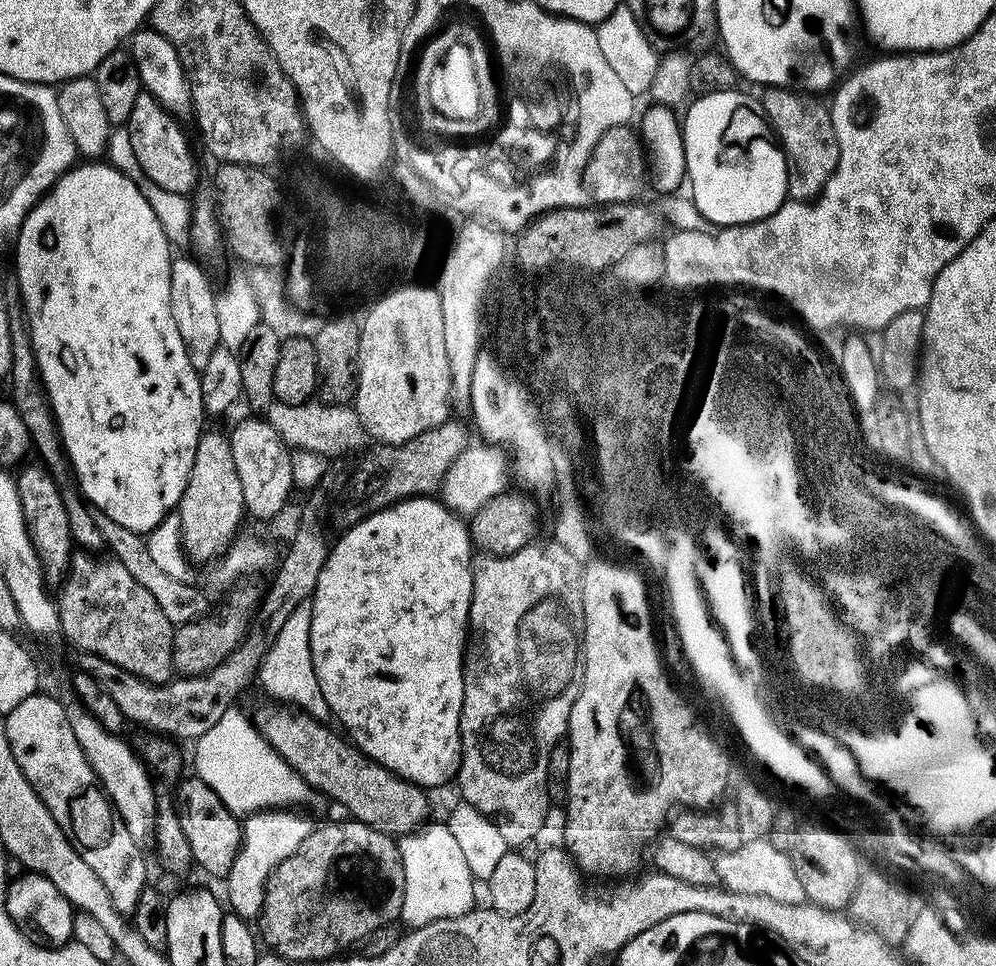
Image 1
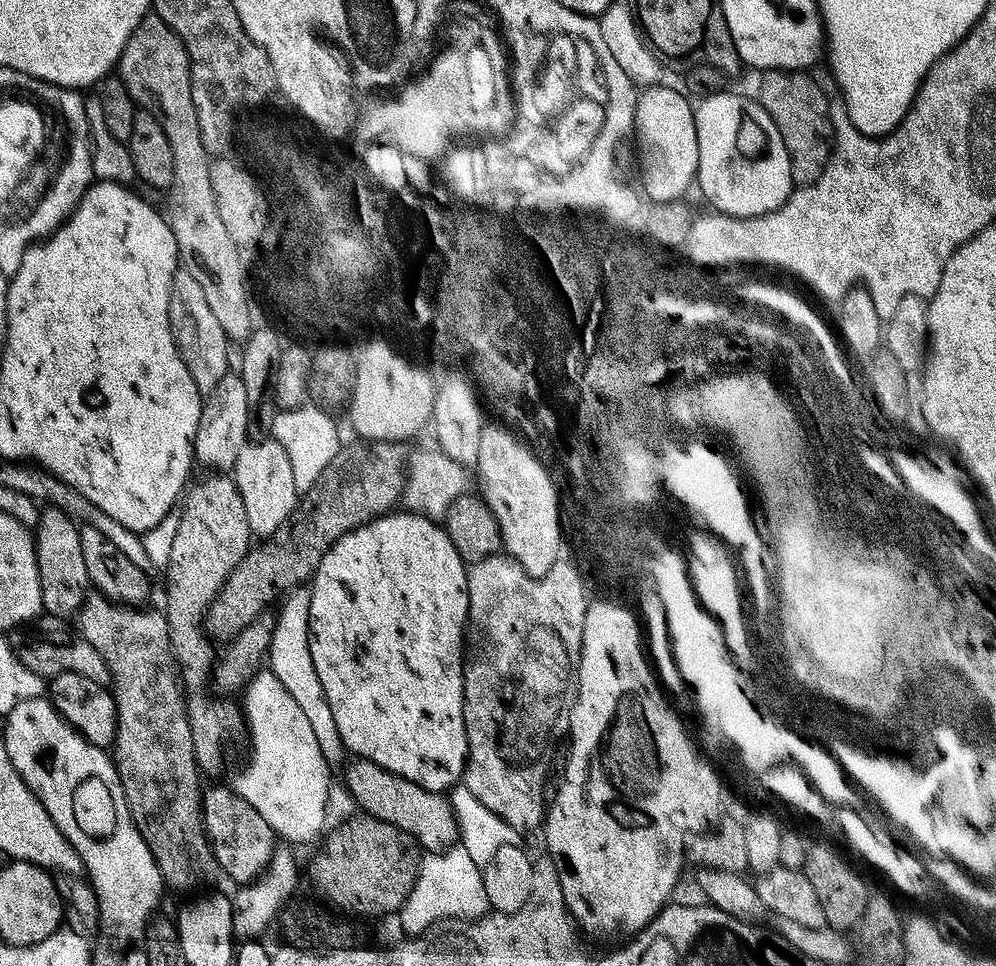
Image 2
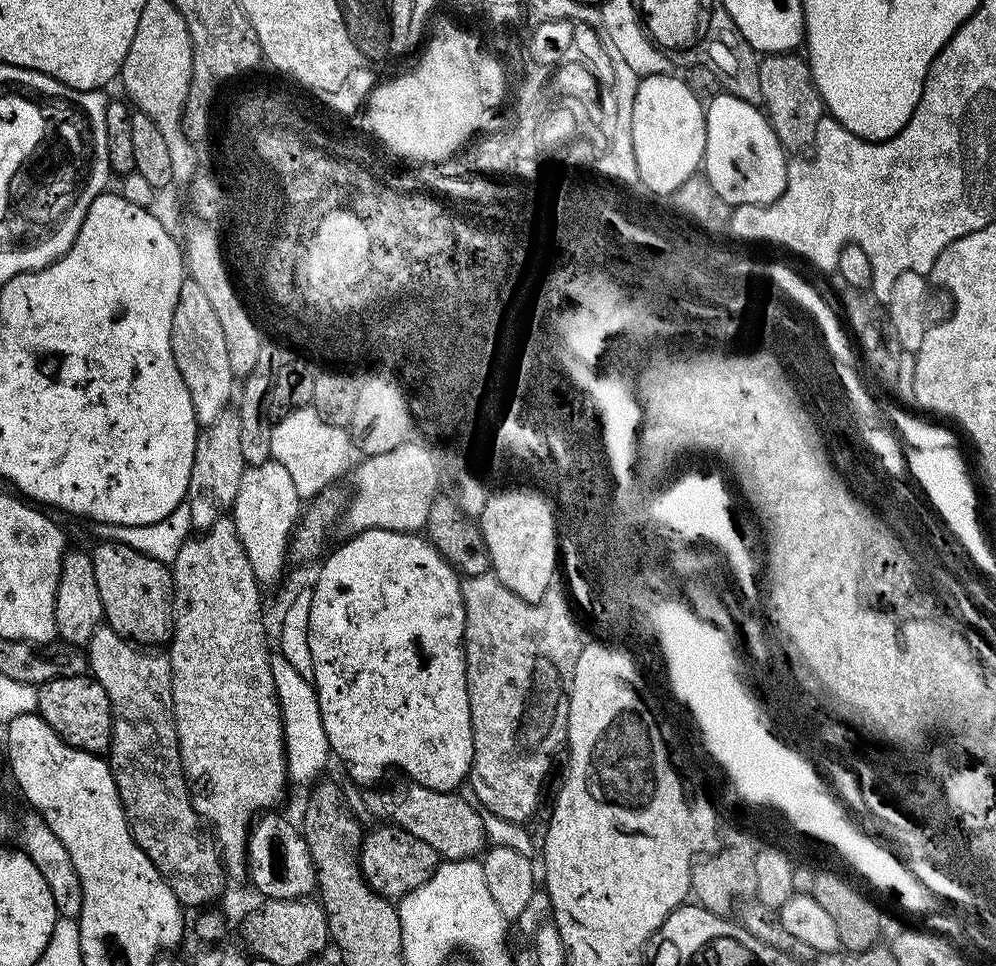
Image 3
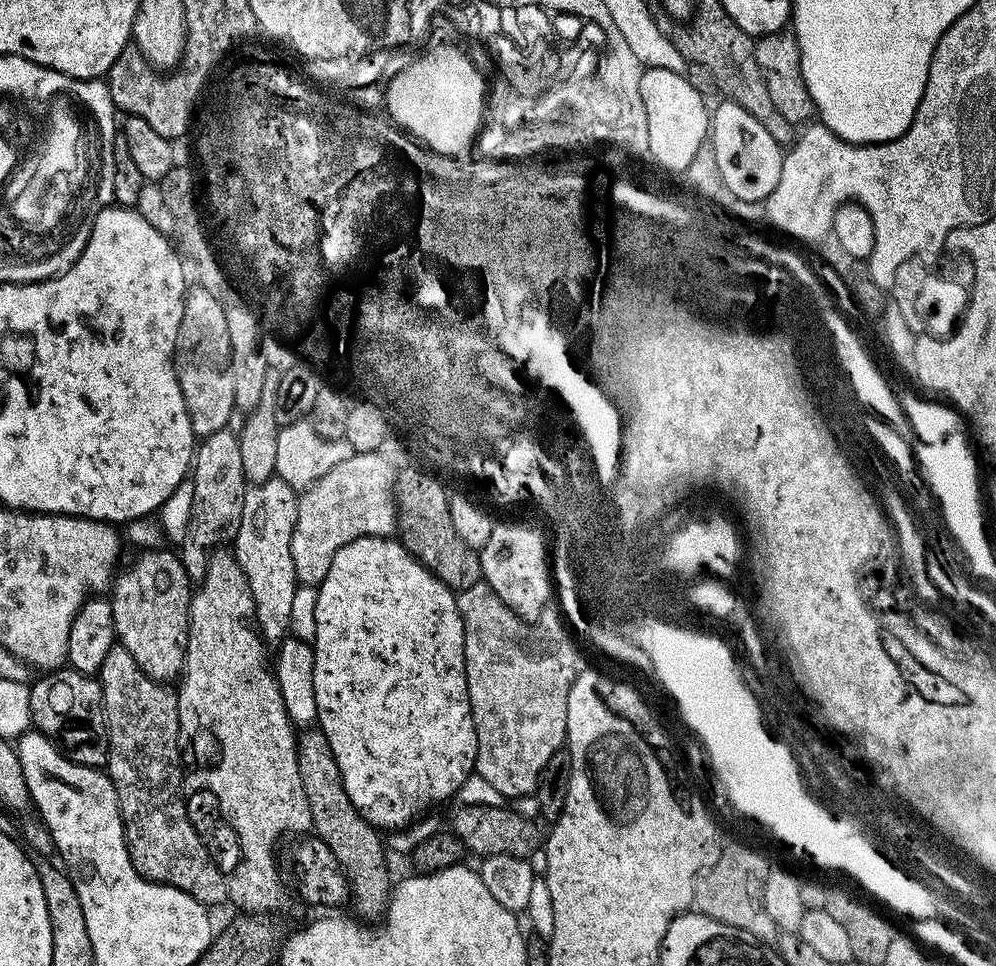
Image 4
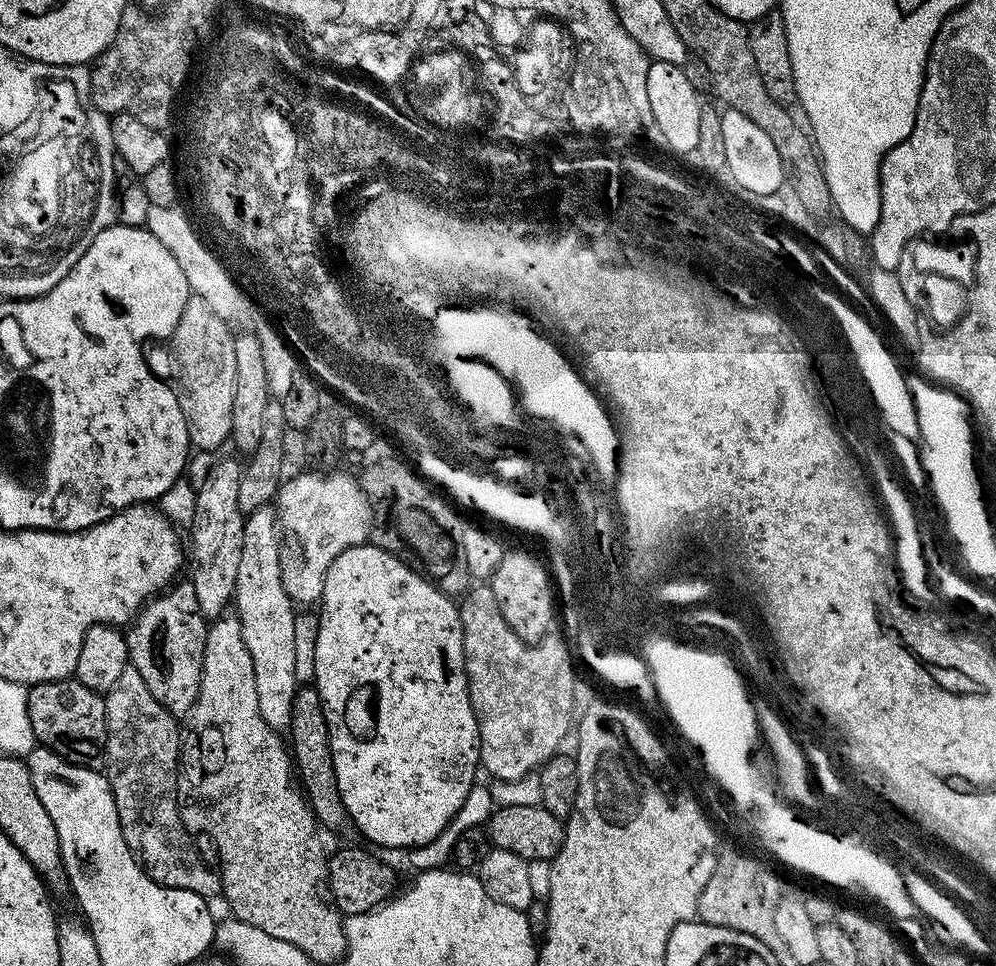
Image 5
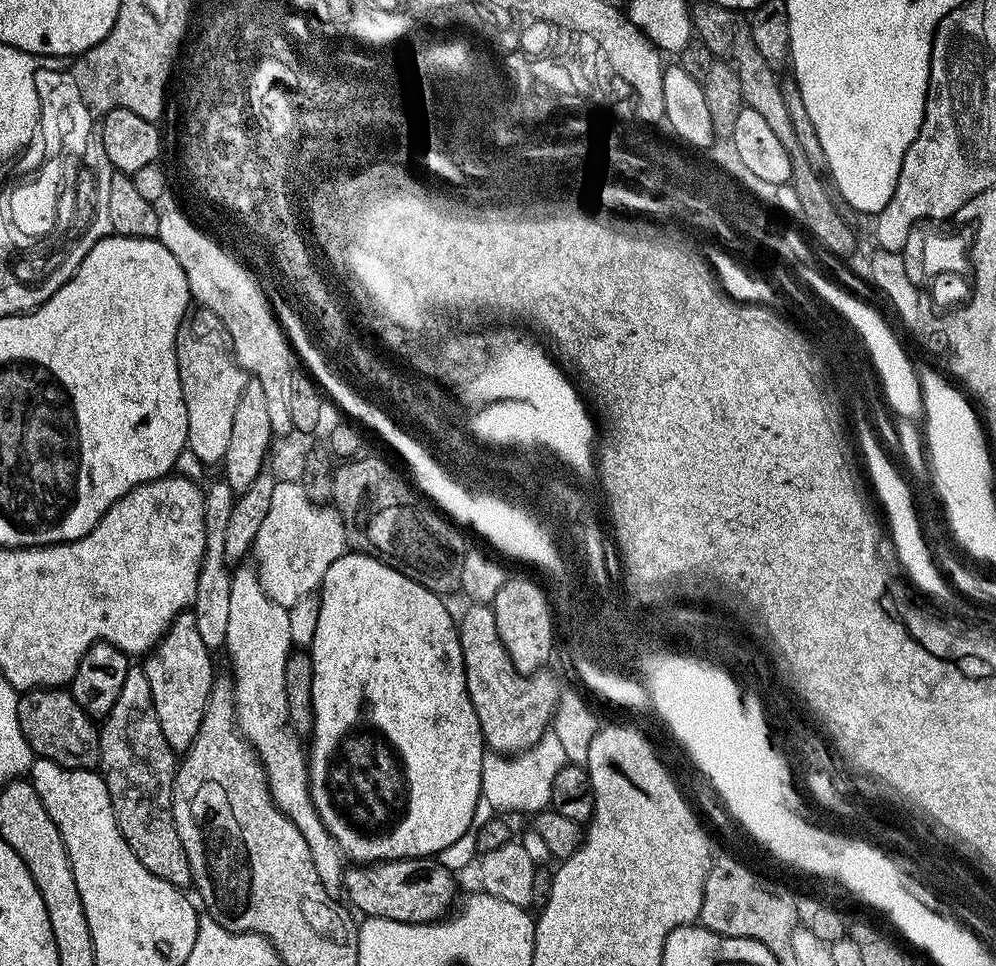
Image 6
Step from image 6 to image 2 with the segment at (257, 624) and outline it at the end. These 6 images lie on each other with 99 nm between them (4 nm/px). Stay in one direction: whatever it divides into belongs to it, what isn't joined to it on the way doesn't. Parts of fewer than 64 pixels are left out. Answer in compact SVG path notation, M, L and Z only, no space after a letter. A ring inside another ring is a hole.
M273 438L245 444L234 469L236 489L242 494L242 506L246 506L246 522L250 522L253 537L267 538L290 518L296 509L298 493L294 486L293 467L285 450Z

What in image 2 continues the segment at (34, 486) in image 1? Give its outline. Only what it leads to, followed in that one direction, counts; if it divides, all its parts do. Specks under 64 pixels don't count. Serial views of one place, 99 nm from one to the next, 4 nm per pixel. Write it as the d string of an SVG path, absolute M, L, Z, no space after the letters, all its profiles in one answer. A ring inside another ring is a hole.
M60 506L48 508L34 524L36 561L42 590L44 612L52 618L72 618L80 611L90 592L86 561L82 558L82 538L77 521L72 520Z

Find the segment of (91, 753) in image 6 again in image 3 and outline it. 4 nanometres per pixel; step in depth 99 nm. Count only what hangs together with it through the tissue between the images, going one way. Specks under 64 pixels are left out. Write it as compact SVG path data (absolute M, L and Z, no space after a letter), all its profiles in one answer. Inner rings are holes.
M91 675L71 676L70 678L54 678L50 682L39 685L38 702L36 712L58 734L58 738L65 740L71 748L80 748L84 752L95 752L97 754L107 753L112 744L112 707L110 698L106 698L106 690Z

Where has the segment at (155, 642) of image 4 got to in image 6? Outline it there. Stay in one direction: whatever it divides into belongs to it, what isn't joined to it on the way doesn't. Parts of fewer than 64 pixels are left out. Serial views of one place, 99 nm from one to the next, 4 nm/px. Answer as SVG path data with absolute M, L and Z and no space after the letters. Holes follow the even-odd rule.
M185 610L172 621L156 647L143 657L142 667L146 682L150 682L150 698L154 698L158 726L162 726L166 742L177 754L188 751L198 734L198 726L202 726L202 714L206 714L212 683L217 678L217 673L212 672L212 656L206 642L202 642L198 618L194 618L191 610Z

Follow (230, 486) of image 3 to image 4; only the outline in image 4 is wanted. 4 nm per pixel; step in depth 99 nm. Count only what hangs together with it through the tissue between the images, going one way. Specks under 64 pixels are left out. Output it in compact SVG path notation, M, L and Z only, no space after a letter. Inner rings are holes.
M225 430L203 437L194 452L190 478L194 482L194 498L190 522L179 545L178 555L188 571L188 579L199 582L208 572L208 563L213 552L227 545L224 544L227 540L228 543L235 541L236 531L242 522L246 483L242 472L239 435L235 431Z

